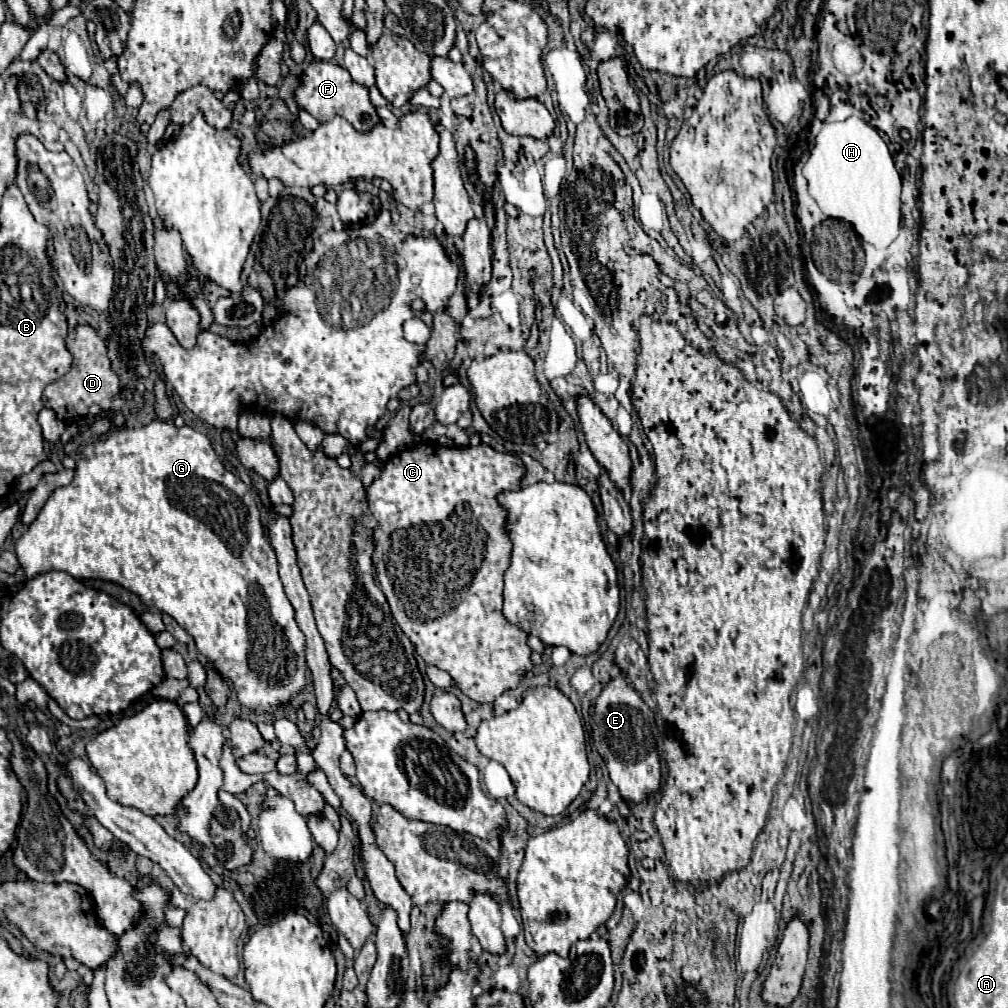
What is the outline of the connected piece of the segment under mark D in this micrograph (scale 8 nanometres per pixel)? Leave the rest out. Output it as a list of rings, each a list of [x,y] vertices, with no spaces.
[[[89,325],[75,327],[67,337],[67,347],[73,355],[71,369],[57,381],[49,383],[43,391],[43,405],[53,409],[61,421],[71,421],[75,417],[85,417],[89,413],[91,405],[101,405],[103,409],[125,409],[129,413],[137,413],[145,399],[139,389],[133,389],[133,397],[127,399],[121,395],[121,379],[111,369],[109,357],[107,357],[107,345],[105,341],[95,333]]]

